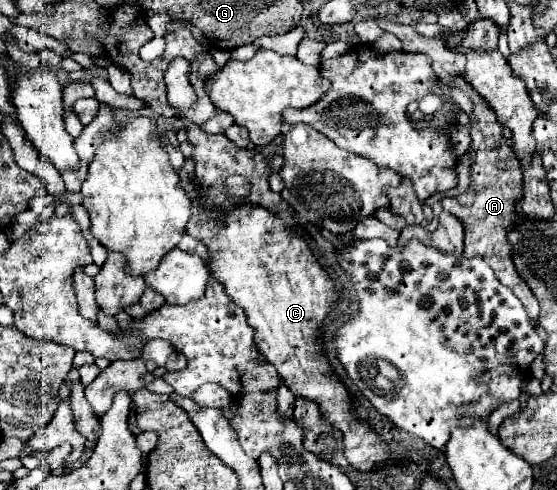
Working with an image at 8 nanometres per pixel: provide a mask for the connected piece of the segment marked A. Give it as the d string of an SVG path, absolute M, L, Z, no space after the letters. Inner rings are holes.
M456 75L452 79L452 87L464 91L474 103L474 111L472 111L474 119L470 119L470 123L468 123L468 131L472 137L468 155L472 161L470 163L470 189L474 193L474 203L470 207L460 205L460 203L444 203L444 209L450 211L452 215L456 215L464 225L464 253L468 253L468 257L480 255L494 269L494 275L498 277L498 281L514 291L514 295L526 307L532 323L536 325L536 319L540 315L538 299L532 295L532 291L524 283L524 279L516 273L512 257L510 257L512 247L506 239L506 231L512 225L512 219L516 217L516 201L520 199L520 193L522 193L520 161L514 155L512 147L508 145L506 137L502 135L502 125L498 123L498 119L496 119L494 111L488 107L488 103L484 103L484 99L460 75Z

